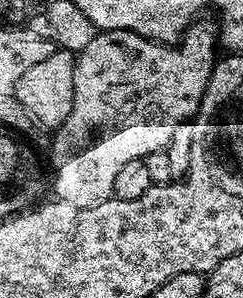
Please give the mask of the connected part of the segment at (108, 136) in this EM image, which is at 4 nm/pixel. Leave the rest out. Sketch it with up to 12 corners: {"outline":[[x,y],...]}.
{"outline":[[218,28],[175,46],[97,31],[52,144],[61,201],[113,199],[126,162],[200,108]]}

